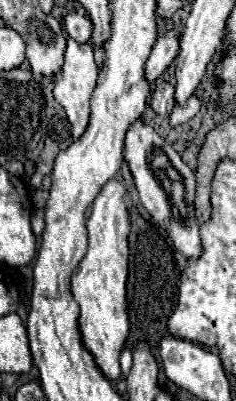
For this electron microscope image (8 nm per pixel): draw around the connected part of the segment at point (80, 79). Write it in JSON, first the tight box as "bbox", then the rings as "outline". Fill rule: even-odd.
{"bbox":[54,37,98,139],"outline":[[[68,37],[66,59],[64,59],[60,77],[56,79],[56,85],[54,85],[54,97],[66,109],[68,121],[72,125],[74,139],[78,139],[84,133],[84,129],[88,127],[88,121],[90,121],[90,97],[92,97],[92,91],[96,87],[96,79],[98,79],[98,67],[94,63],[92,45],[90,43],[78,43],[78,41],[72,41],[72,37]]]}

